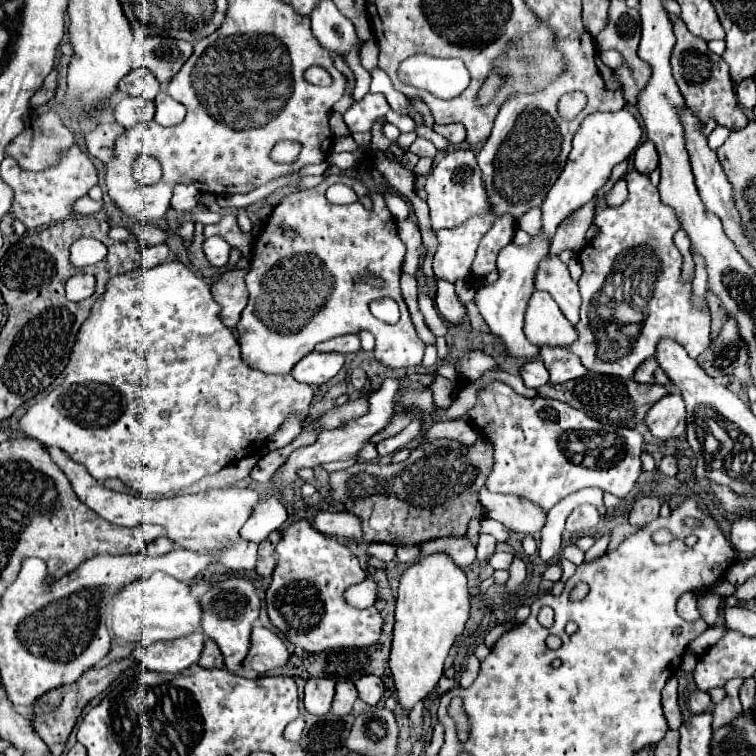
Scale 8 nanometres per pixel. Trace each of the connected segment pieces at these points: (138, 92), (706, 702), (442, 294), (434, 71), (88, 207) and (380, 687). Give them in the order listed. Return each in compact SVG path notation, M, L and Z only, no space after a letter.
M136 68L136 70L130 70L126 78L122 78L122 82L118 84L118 90L128 96L142 96L146 100L154 100L156 94L160 92L160 82L154 78L154 74L150 74L150 70Z
M696 690L696 692L690 696L688 706L690 706L690 710L692 710L694 714L700 714L700 712L708 712L708 710L712 708L712 700L710 700L710 696L708 696L706 692Z
M438 280L438 290L436 290L436 308L442 314L442 318L450 324L460 324L466 318L466 306L458 300L458 294L454 290L454 284Z
M426 54L410 56L398 68L406 84L430 90L434 96L450 100L470 84L470 72L458 58L434 58Z
M82 196L78 198L74 204L72 204L72 212L74 214L82 214L82 216L90 216L90 214L96 214L102 210L102 202L96 202L92 200L90 196Z
M362 676L360 680L356 680L356 688L358 698L370 706L376 706L384 694L384 682L378 676Z

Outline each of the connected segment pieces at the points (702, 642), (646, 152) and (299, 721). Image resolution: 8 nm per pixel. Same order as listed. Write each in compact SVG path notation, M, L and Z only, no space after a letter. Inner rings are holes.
M725 626L710 627L698 638L694 639L688 648L695 654L703 654L703 652L718 642L720 638L726 633Z
M644 142L638 146L638 150L634 152L634 166L640 174L650 174L658 168L658 152L654 142Z
M296 718L296 720L290 722L290 726L284 730L284 738L290 740L290 742L298 742L303 736L304 728L304 718Z

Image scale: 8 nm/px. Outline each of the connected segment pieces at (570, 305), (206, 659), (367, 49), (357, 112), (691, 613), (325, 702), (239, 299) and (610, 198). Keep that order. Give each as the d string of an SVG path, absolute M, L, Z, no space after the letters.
M544 258L536 272L536 290L548 292L560 306L562 314L576 324L580 310L580 292L578 284L572 280L568 266L560 258Z
M214 640L204 642L204 650L202 650L202 656L198 660L198 666L202 666L202 668L224 668L224 656L222 656L222 652Z
M374 40L364 42L362 54L360 54L360 62L362 62L362 66L364 66L366 70L376 68L376 64L378 64L378 44L376 44Z
M366 94L360 102L354 102L344 114L344 122L348 130L354 132L370 132L374 118L384 116L390 110L386 98L382 94Z
M694 592L682 594L676 602L676 610L686 620L698 620L700 614L698 614L698 608L696 608L696 594Z
M310 678L304 686L304 706L310 714L322 716L330 710L334 698L334 682L330 678Z
M236 268L230 272L224 272L224 276L216 282L212 282L212 294L214 300L222 306L222 322L228 328L234 328L240 320L242 310L248 304L248 290L244 276L250 268Z
M624 178L620 179L605 196L608 206L621 205L628 195L627 184Z

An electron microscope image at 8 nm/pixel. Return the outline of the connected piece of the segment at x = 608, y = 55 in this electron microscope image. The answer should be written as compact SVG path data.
M608 50L600 53L600 58L607 66L616 69L623 64L623 57L616 50Z

